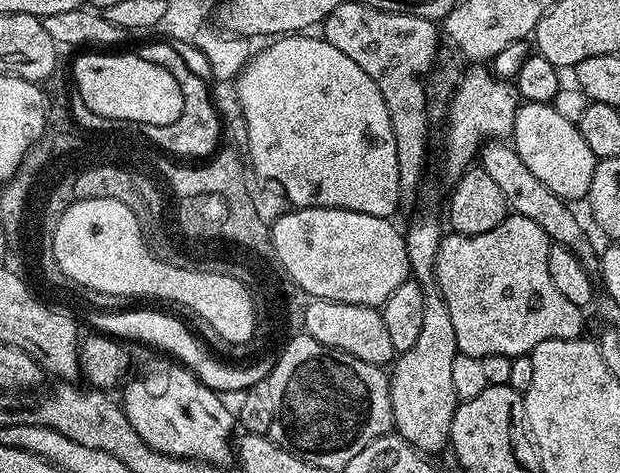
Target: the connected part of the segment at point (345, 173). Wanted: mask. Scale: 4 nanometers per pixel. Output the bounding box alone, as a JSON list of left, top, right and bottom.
[234,33,401,219]

